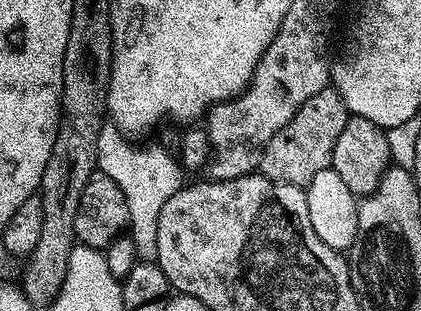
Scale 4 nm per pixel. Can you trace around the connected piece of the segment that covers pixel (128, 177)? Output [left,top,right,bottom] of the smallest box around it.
[98,126,184,260]

